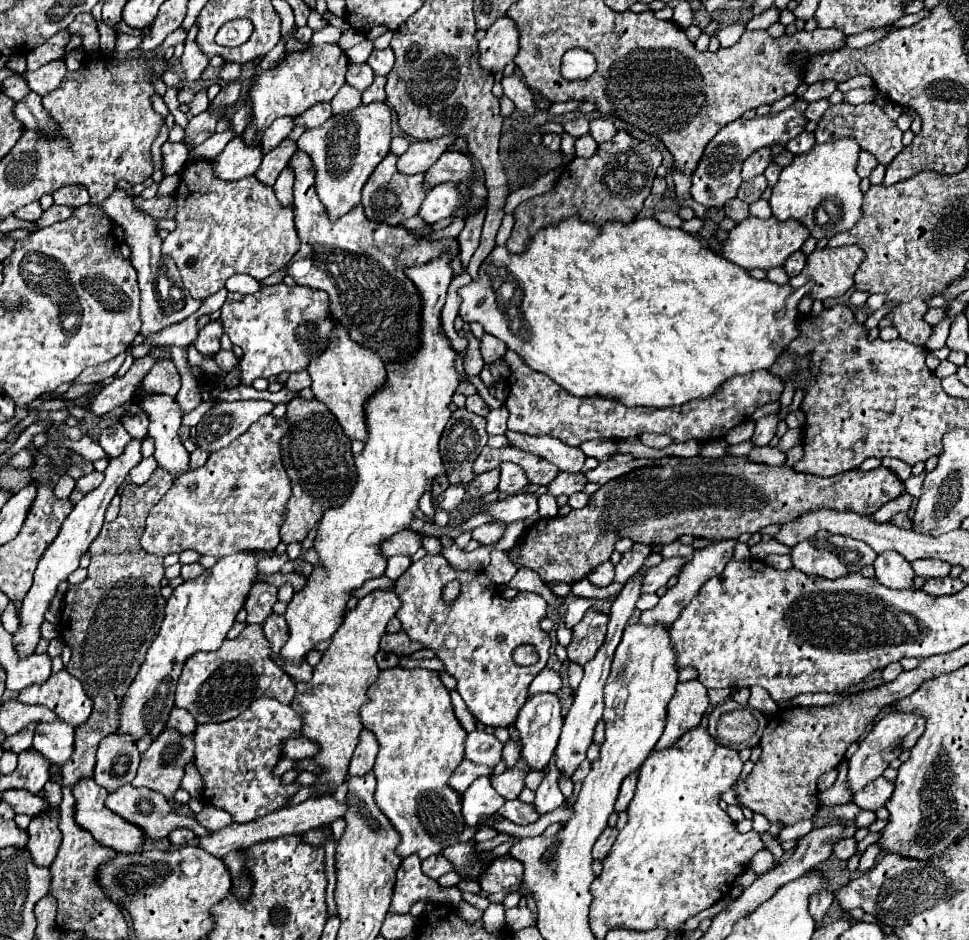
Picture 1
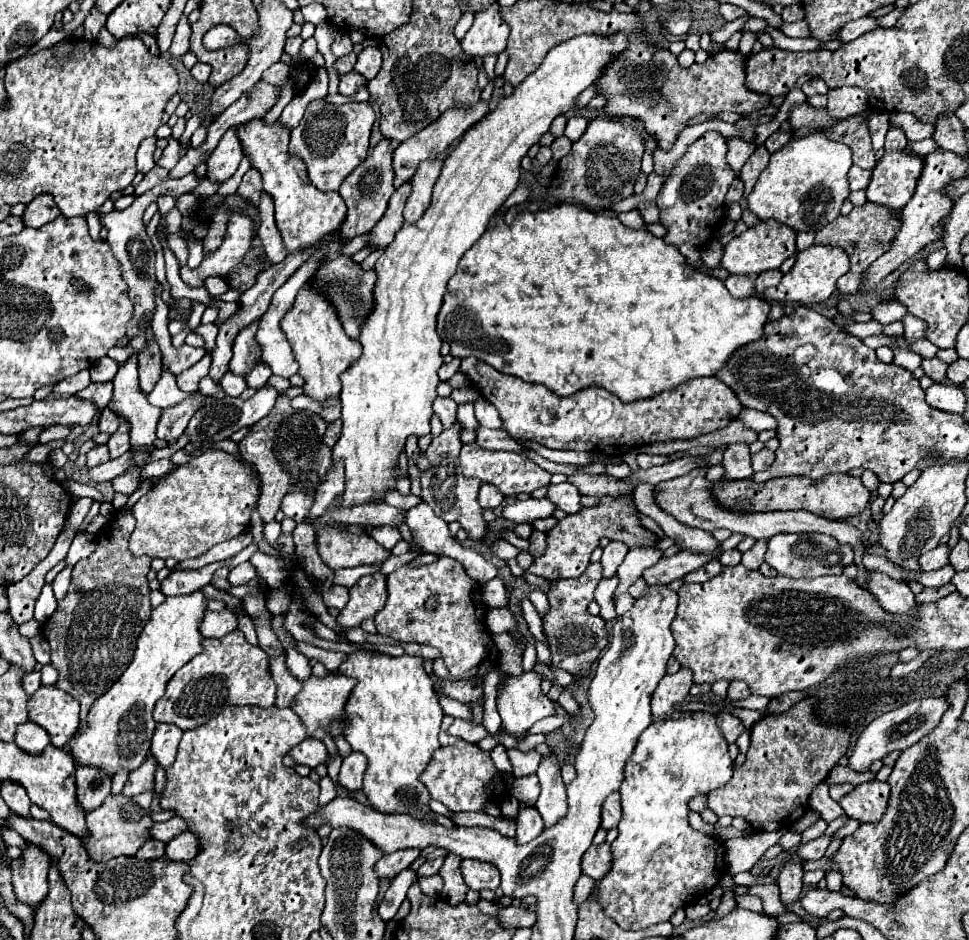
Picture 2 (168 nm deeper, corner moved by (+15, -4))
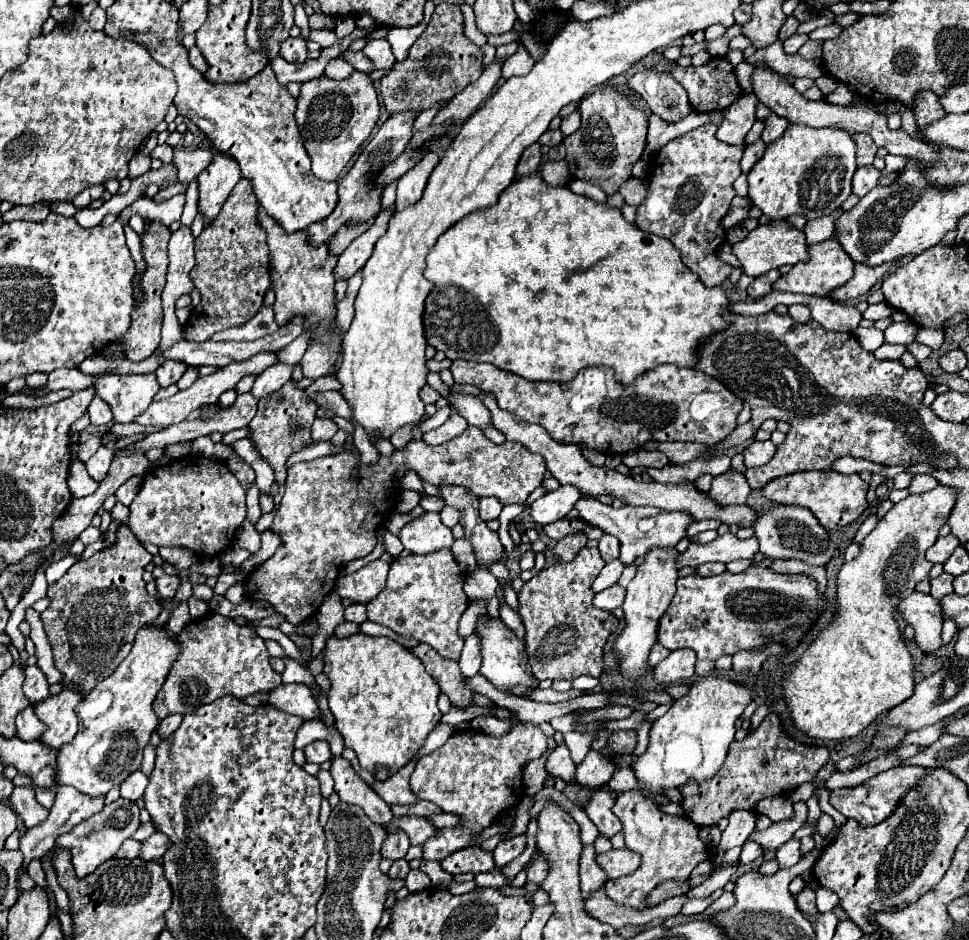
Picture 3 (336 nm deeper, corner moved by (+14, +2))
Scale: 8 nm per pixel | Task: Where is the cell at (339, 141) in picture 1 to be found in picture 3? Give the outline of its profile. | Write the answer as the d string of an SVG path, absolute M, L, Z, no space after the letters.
M355 71L345 81L335 81L329 77L307 81L303 83L301 95L297 97L295 119L301 137L305 139L305 149L311 157L313 175L323 181L337 181L347 161L369 139L373 127L379 121L377 91L367 73L359 71Z

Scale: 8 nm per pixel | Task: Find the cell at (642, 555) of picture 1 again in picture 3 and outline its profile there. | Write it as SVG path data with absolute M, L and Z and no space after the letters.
M605 535L601 541L599 541L599 551L601 551L601 557L605 563L611 563L619 557L619 549L621 545L617 543L617 539L613 539L611 535Z

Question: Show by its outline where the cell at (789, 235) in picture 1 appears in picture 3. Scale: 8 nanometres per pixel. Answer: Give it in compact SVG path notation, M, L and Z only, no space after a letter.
M775 221L775 223L755 227L753 231L749 231L749 235L743 241L737 241L733 245L733 255L739 259L743 273L747 273L751 277L759 277L771 269L781 267L781 265L795 265L809 257L805 233L791 227L787 221Z

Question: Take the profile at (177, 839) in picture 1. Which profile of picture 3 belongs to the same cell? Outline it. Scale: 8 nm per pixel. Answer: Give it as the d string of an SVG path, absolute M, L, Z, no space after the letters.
M127 839L127 843L121 845L121 849L117 851L115 857L137 857L141 853L141 847L143 847L143 843L139 843L135 839Z

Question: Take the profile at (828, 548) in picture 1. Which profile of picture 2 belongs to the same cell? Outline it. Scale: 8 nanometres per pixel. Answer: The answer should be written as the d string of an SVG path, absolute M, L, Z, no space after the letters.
M780 533L768 539L766 563L774 567L780 575L788 575L792 579L800 577L814 579L820 575L842 573L842 569L854 561L852 561L852 547L840 545L834 537L822 533Z

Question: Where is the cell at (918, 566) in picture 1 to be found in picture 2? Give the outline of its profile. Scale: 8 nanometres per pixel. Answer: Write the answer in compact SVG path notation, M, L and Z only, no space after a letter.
M938 545L932 551L924 553L920 557L922 571L936 571L936 569L948 565L948 555L950 555L950 547L948 545Z

